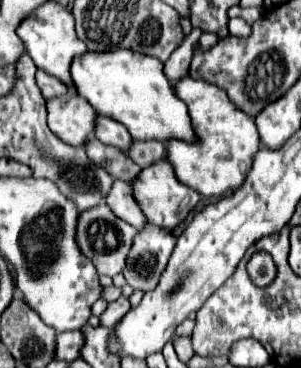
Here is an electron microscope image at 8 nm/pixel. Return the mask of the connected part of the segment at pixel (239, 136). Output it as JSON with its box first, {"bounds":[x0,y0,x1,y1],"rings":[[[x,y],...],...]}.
{"bounds":[168,76,262,196],"rings":[[[190,76],[182,78],[174,84],[178,98],[182,98],[188,106],[194,132],[198,136],[196,144],[170,140],[168,142],[168,162],[174,166],[178,180],[202,196],[228,196],[230,192],[238,190],[248,170],[252,168],[252,158],[260,150],[262,142],[254,124],[254,118],[240,108],[226,96],[226,92],[210,82],[194,80]]]}

